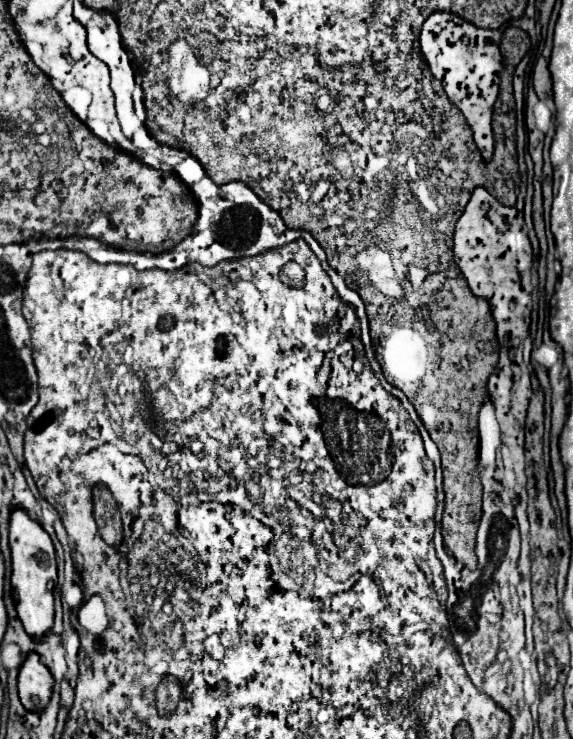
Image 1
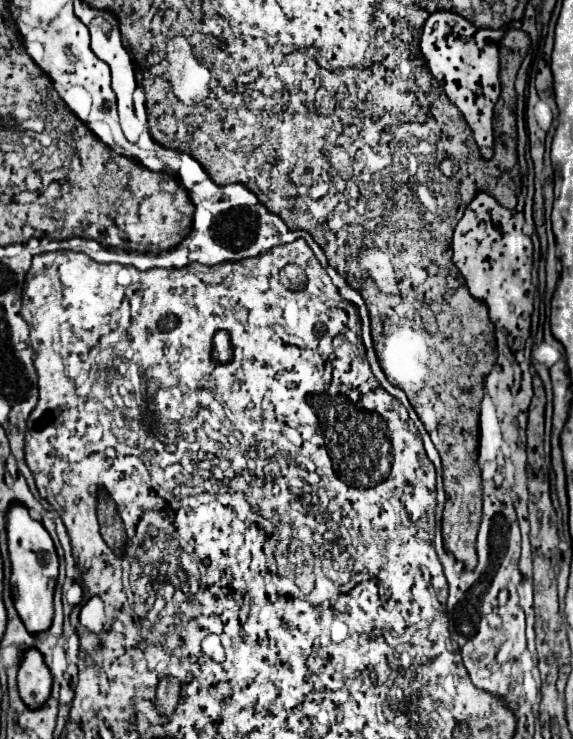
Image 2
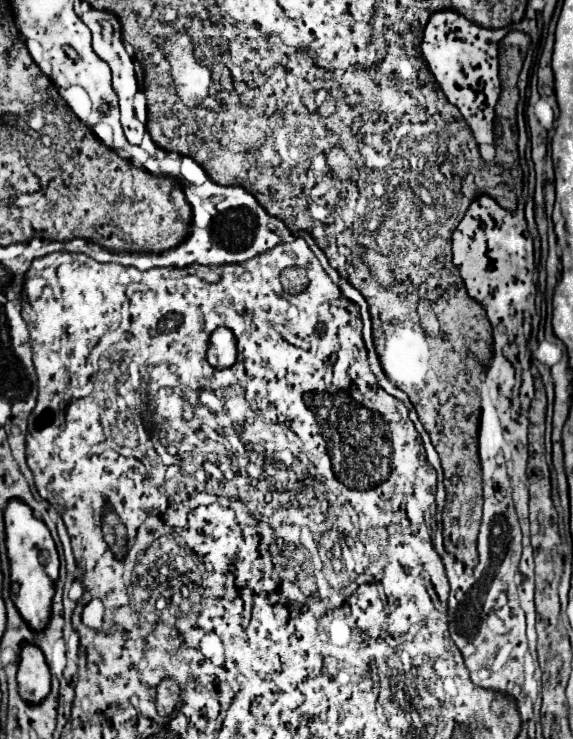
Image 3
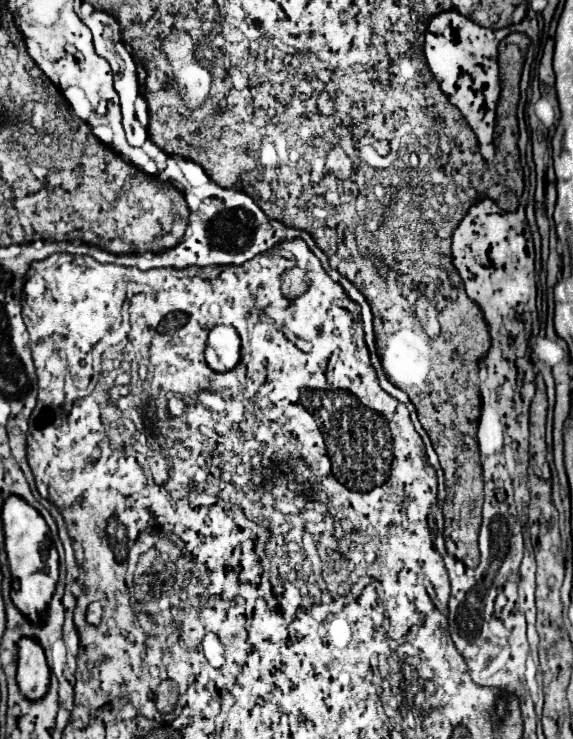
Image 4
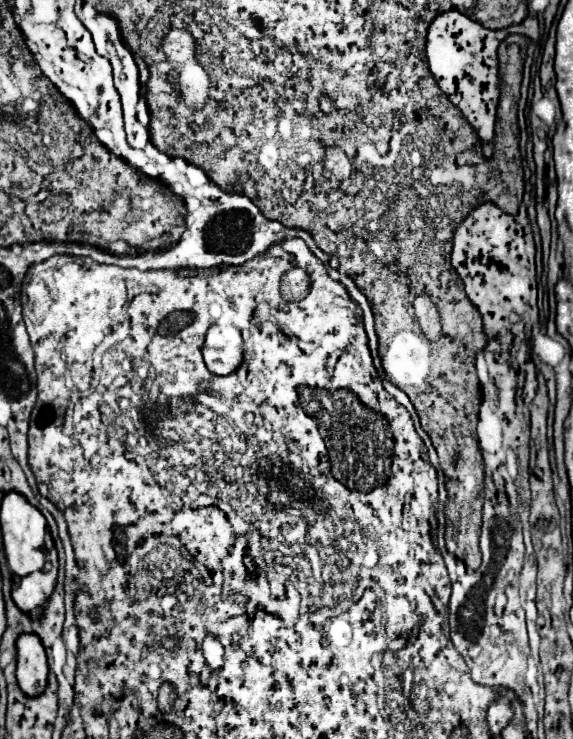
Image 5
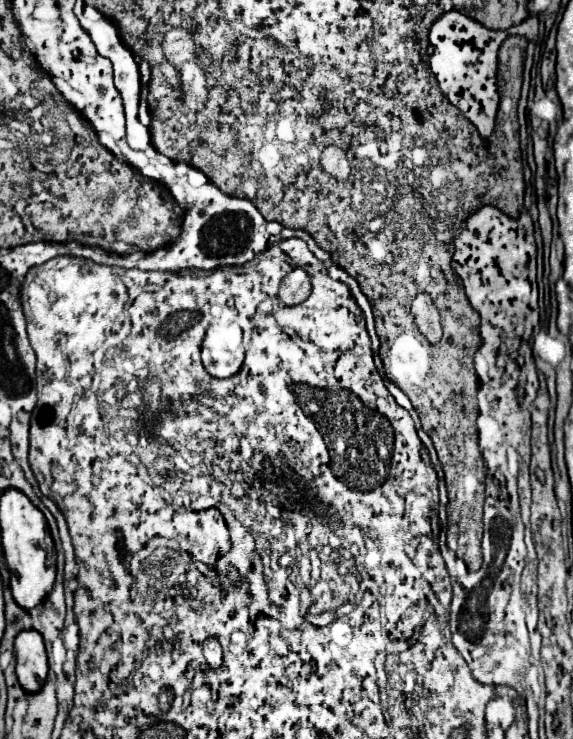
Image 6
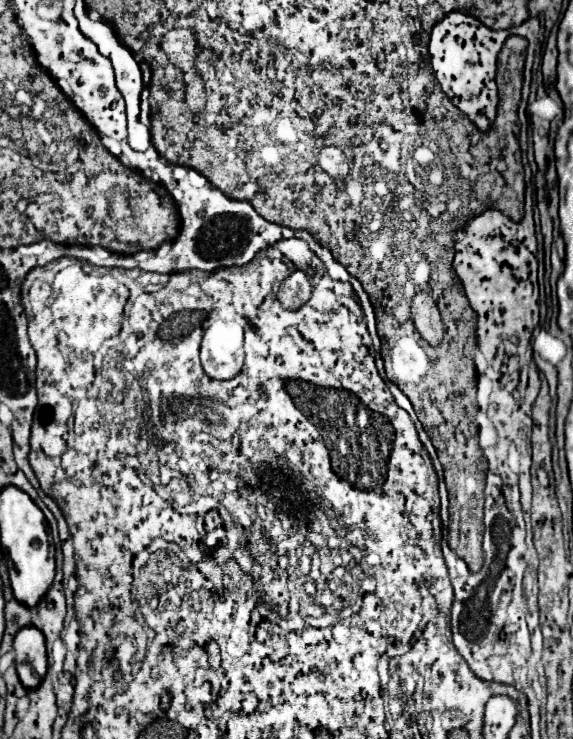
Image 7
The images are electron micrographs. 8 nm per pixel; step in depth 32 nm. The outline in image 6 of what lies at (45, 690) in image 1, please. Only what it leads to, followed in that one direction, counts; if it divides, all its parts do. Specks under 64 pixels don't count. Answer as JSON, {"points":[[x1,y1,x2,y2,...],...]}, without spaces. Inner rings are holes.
{"points":[[24,630,16,636,16,676,24,692,34,694,44,686,48,674,46,650,42,636,34,630]]}

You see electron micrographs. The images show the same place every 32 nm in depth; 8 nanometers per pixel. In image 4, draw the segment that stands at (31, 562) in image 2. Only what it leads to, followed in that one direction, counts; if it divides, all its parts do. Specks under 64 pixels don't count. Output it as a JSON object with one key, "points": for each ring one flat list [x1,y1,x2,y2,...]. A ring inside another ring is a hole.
{"points":[[10,496,2,508,2,522,4,522,4,544,12,572,12,602,28,620,40,624,44,612,48,608,48,600,52,600,56,580,58,580,58,552,50,540,50,530,44,518,22,498]]}

